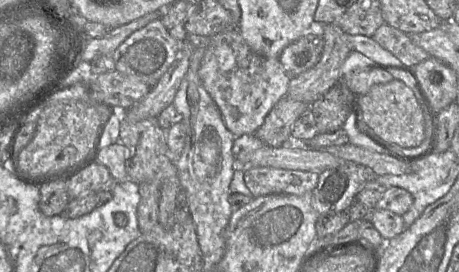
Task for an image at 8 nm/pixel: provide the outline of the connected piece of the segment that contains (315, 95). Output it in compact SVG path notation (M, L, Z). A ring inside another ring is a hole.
M337 23L322 26L325 45L319 62L309 70L291 77L287 95L312 104L341 80L341 67L352 51L345 33Z

